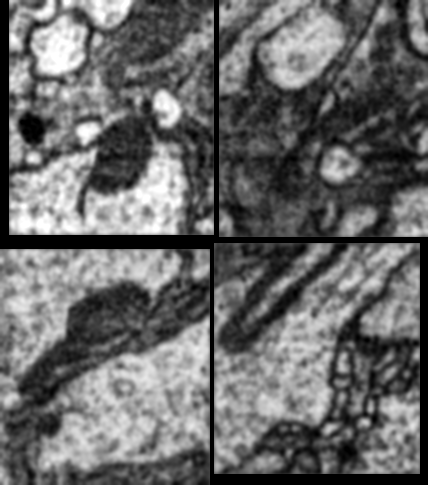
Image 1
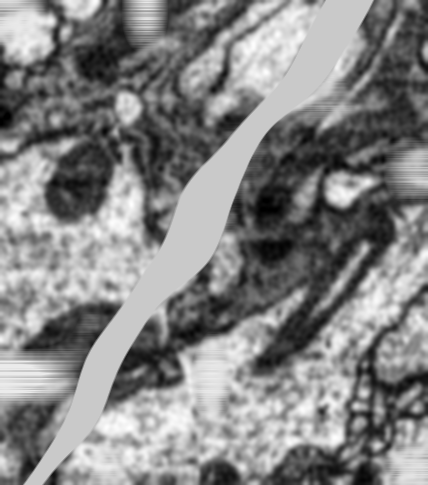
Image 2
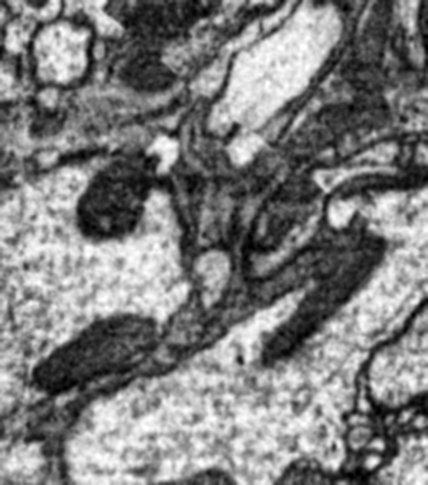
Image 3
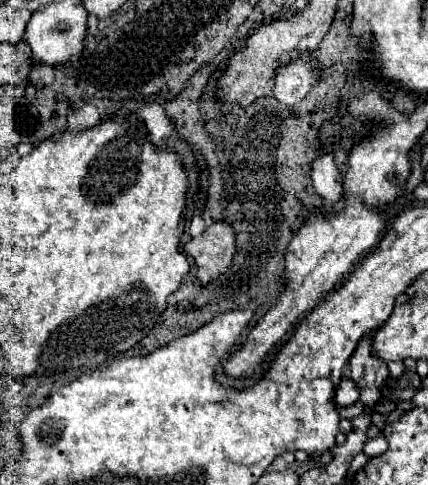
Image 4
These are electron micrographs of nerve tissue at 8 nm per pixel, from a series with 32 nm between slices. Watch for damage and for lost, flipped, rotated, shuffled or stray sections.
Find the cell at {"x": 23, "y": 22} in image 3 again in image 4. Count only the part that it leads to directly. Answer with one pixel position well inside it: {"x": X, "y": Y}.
{"x": 8, "y": 25}

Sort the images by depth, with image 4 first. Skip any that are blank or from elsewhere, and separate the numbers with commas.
4, 1, 2, 3

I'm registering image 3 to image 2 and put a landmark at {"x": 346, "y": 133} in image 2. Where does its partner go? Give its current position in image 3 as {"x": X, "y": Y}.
{"x": 322, "y": 127}

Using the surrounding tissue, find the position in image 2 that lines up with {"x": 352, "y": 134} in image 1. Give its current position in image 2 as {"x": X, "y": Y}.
{"x": 358, "y": 154}

